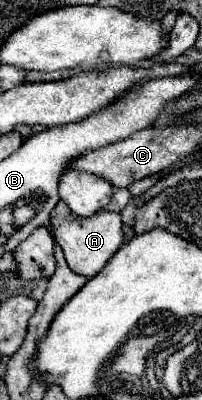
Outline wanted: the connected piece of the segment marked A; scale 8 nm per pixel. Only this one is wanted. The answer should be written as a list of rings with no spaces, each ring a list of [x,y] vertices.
[[[58,202],[50,216],[50,222],[54,228],[54,238],[64,250],[68,266],[72,268],[72,272],[82,274],[86,278],[92,278],[94,274],[98,274],[104,268],[104,264],[124,244],[122,220],[120,220],[120,214],[116,214],[116,212],[98,212],[88,218],[76,218],[74,214],[68,214],[64,202]]]

